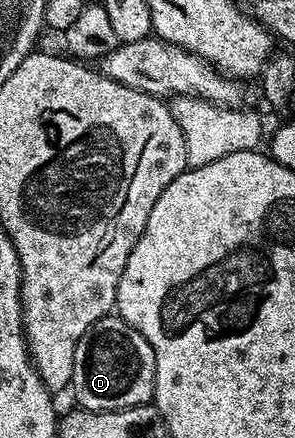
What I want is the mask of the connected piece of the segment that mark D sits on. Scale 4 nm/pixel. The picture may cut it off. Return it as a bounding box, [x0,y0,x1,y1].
[70,314,156,412]

